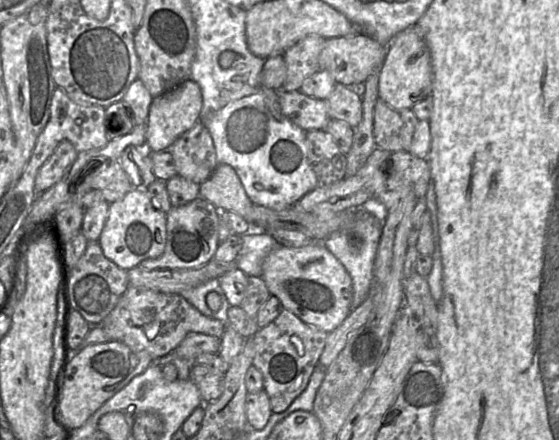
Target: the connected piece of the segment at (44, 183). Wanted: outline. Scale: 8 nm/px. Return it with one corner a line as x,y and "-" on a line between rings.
62,140
51,156
39,168
34,182
36,195
54,185
77,157
77,151
67,140

